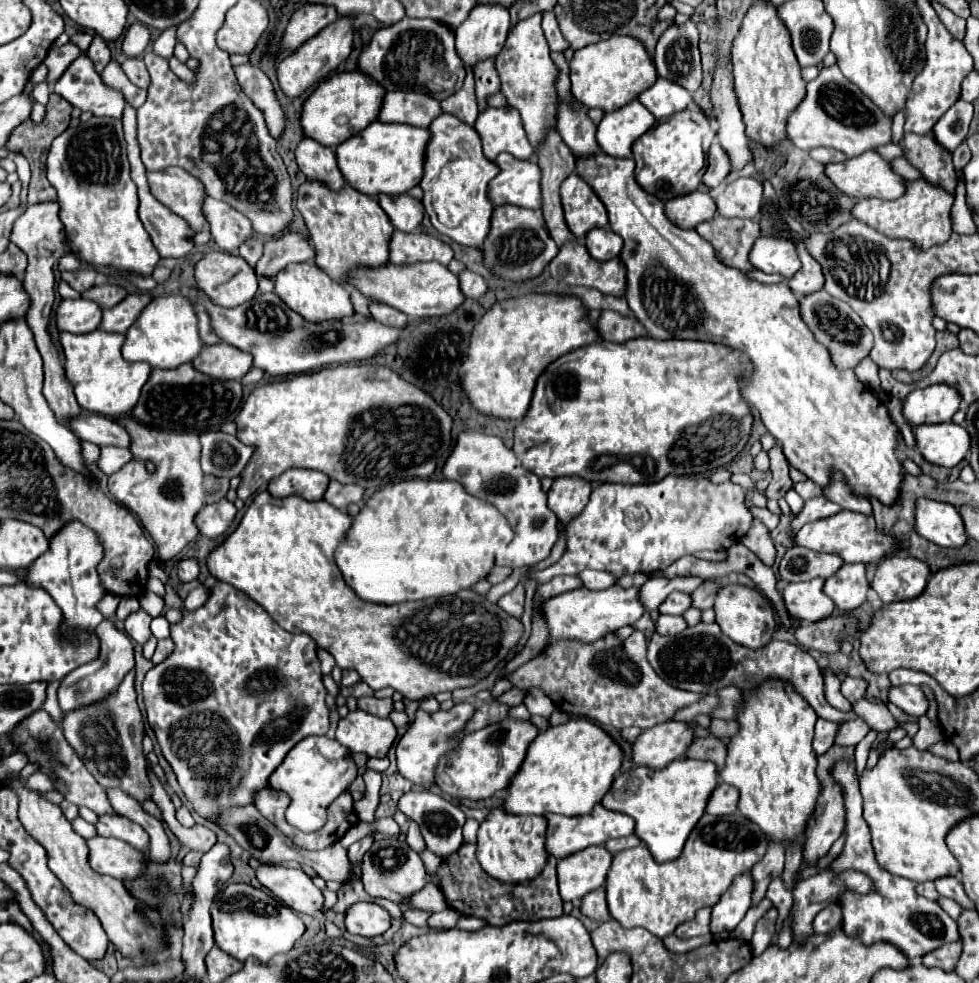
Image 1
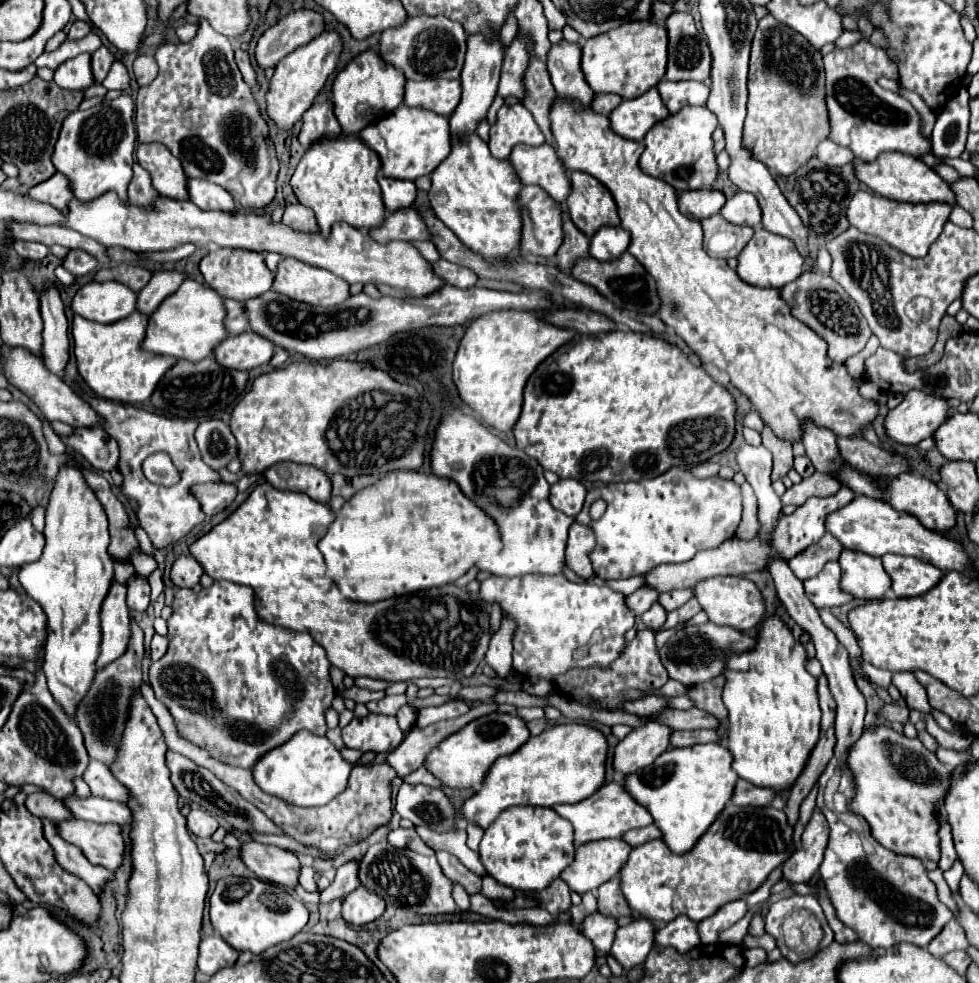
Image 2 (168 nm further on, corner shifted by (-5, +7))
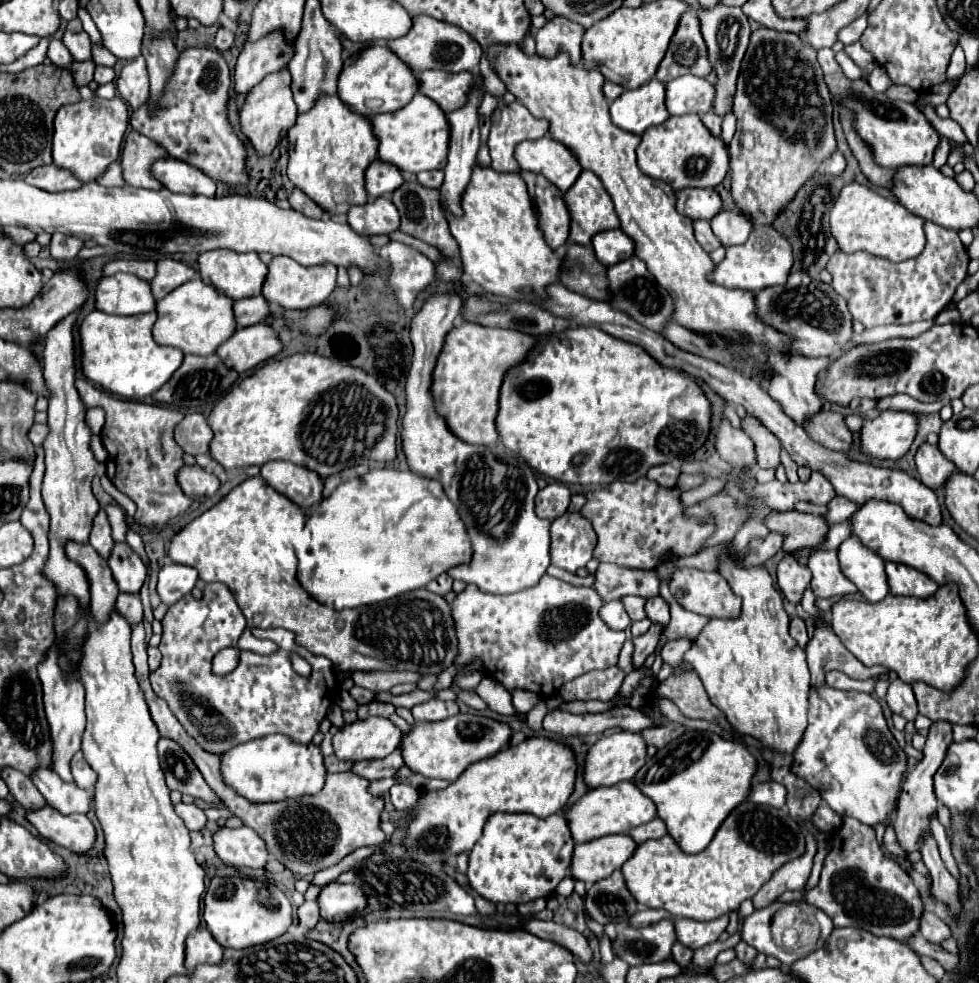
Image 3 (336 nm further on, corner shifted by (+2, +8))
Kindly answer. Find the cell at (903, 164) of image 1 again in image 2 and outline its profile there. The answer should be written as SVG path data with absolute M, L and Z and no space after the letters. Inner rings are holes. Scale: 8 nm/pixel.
M938 164L938 166L934 166L934 172L942 178L942 180L946 180L948 184L950 182L954 182L954 178L960 178L960 174L954 170L954 168L950 168L950 166L944 166L944 164Z

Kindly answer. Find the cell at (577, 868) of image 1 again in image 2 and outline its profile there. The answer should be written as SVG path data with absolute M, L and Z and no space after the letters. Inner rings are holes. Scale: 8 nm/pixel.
M596 840L576 846L576 860L560 874L572 892L584 894L608 882L626 862L630 846L620 840Z

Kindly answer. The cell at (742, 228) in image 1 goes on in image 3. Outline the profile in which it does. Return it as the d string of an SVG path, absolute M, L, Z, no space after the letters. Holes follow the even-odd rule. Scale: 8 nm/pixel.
M693 221L693 231L695 231L697 243L699 243L707 253L711 253L713 249L719 247L719 241L717 241L717 237L715 237L713 231L711 231L709 221Z

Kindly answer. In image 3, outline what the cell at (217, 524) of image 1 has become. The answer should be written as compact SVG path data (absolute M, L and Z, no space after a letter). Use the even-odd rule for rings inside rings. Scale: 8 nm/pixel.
M183 465L177 473L177 481L183 493L189 497L213 495L219 489L219 479L199 465Z

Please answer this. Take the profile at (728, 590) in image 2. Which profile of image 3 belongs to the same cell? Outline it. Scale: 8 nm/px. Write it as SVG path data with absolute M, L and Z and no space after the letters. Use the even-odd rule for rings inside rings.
M677 567L677 571L673 571L673 575L669 577L669 589L681 607L705 617L733 619L741 611L741 599L729 589L727 581L719 573L713 573L713 571Z

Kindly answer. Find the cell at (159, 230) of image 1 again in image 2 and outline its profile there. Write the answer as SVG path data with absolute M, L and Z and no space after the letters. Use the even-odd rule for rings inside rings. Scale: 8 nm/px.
M136 162L134 164L134 178L128 184L128 198L130 198L130 202L148 208L148 204L152 204L152 200L156 200L156 196L160 196L160 194L152 188L148 172Z

